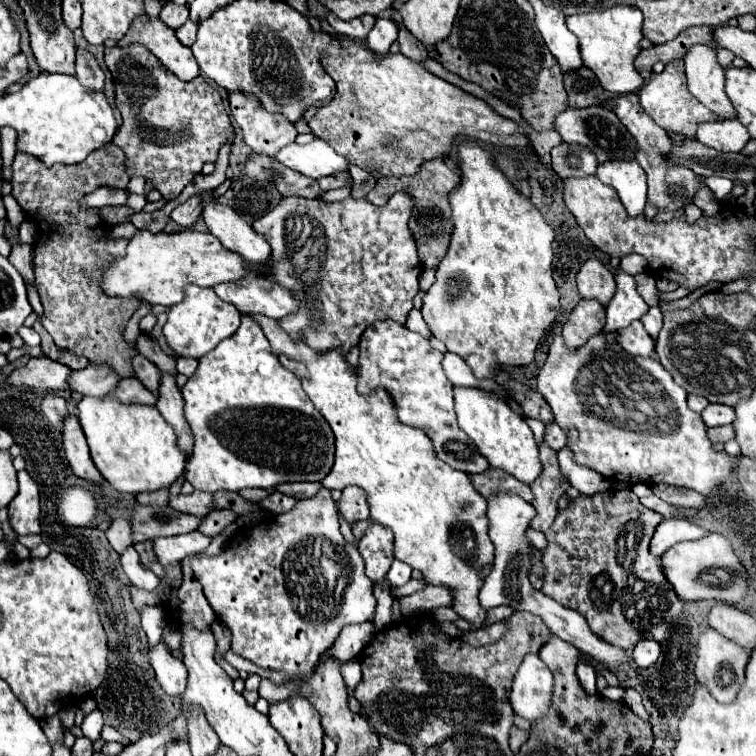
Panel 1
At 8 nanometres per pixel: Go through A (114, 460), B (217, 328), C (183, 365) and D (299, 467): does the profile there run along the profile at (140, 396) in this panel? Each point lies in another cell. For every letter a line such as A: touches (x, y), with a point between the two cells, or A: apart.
A: touches (129, 403)
B: apart
C: apart
D: apart

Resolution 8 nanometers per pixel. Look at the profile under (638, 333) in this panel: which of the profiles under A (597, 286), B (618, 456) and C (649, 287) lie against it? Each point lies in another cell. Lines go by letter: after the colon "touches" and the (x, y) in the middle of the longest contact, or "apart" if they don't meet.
A: apart
B: touches (631, 354)
C: apart

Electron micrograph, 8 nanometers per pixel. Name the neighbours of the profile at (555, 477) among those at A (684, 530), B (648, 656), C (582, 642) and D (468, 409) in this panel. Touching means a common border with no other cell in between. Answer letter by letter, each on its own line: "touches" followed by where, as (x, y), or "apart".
A: apart
B: apart
C: touches (535, 514)
D: touches (541, 465)

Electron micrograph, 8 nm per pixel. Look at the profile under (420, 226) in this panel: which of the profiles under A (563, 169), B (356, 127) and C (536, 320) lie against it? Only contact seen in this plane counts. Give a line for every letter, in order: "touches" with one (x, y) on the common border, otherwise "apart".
A: apart
B: touches (413, 174)
C: touches (451, 219)

